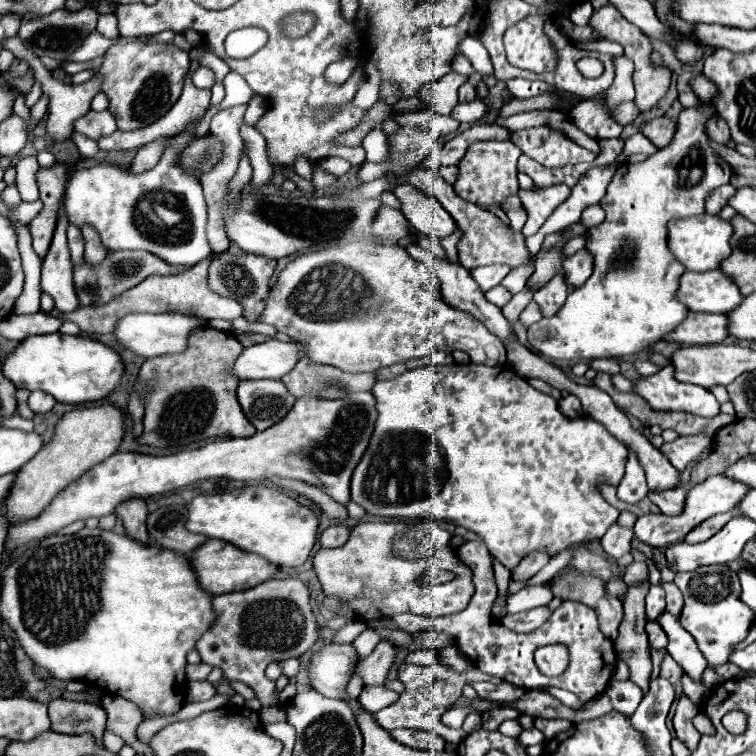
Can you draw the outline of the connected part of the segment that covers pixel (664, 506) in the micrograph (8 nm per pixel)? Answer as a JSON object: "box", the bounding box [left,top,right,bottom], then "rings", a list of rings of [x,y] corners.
{"box":[648,488,688,514],"rings":[[[668,488],[666,492],[648,492],[648,498],[662,510],[662,514],[680,514],[688,488]]]}

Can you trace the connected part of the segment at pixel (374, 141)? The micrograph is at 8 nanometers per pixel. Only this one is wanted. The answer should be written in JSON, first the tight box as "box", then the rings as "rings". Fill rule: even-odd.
{"box":[364,130,390,162],"rings":[[[370,130],[364,138],[364,148],[366,148],[366,160],[372,158],[370,162],[384,162],[390,154],[388,150],[388,138],[382,130]]]}

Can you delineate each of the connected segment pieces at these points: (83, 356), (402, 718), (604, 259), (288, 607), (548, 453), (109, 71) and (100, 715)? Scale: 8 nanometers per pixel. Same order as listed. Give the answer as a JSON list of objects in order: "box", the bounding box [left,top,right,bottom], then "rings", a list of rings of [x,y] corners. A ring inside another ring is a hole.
[{"box":[2,334,124,404],"rings":[[[36,334],[22,340],[2,360],[4,376],[20,390],[42,390],[52,394],[58,402],[84,404],[106,398],[120,382],[124,364],[120,356],[98,340],[66,334]]]},{"box":[374,664,502,744],"rings":[[[402,664],[400,670],[398,670],[398,678],[402,680],[404,684],[404,692],[400,694],[400,700],[380,712],[374,714],[376,722],[386,728],[386,730],[394,730],[394,728],[411,728],[416,730],[428,730],[428,732],[434,732],[438,736],[442,736],[444,740],[450,740],[454,744],[459,744],[467,736],[463,730],[452,730],[452,728],[446,728],[442,722],[440,722],[440,714],[444,710],[450,708],[450,704],[462,694],[462,688],[468,684],[468,682],[490,682],[492,684],[500,684],[502,679],[489,676],[470,666],[466,672],[456,672],[454,668],[450,666],[442,666],[442,664],[436,664],[436,666],[420,666],[420,664]]]},{"box":[528,74,732,362],"rings":[[[704,74],[694,76],[694,78],[690,80],[690,88],[692,88],[692,92],[696,94],[700,106],[684,108],[684,110],[678,114],[674,140],[672,140],[666,148],[660,148],[656,154],[648,156],[644,162],[638,162],[638,164],[628,164],[628,162],[626,162],[626,164],[622,164],[622,166],[618,168],[616,176],[612,178],[612,182],[610,182],[610,186],[608,186],[608,190],[606,190],[606,196],[600,200],[602,210],[606,210],[606,220],[604,220],[600,226],[588,230],[588,244],[586,244],[586,250],[594,254],[594,272],[592,272],[592,276],[586,280],[586,284],[584,284],[582,288],[578,288],[578,290],[574,290],[574,292],[568,294],[564,306],[562,306],[552,318],[542,318],[540,322],[536,322],[536,324],[532,324],[532,326],[528,328],[528,342],[530,342],[532,348],[538,350],[542,356],[546,356],[546,358],[550,358],[550,360],[576,360],[576,362],[580,362],[580,360],[594,360],[594,358],[632,358],[632,356],[636,356],[636,354],[640,354],[640,352],[650,350],[650,346],[652,346],[654,342],[658,342],[664,334],[668,334],[670,330],[674,330],[674,326],[678,326],[678,324],[684,320],[688,308],[686,308],[684,304],[680,304],[680,302],[674,298],[674,294],[676,294],[676,288],[678,288],[678,278],[684,274],[686,268],[670,254],[670,250],[668,250],[668,246],[666,246],[666,224],[668,224],[672,218],[688,218],[688,216],[704,214],[704,198],[706,198],[714,188],[718,188],[718,186],[722,186],[722,184],[728,184],[728,182],[730,182],[730,174],[732,174],[730,164],[728,164],[726,160],[722,160],[722,158],[718,156],[718,152],[710,146],[712,138],[710,138],[710,134],[706,132],[708,120],[716,116],[716,112],[714,112],[714,96],[718,96],[718,88],[714,88],[714,82],[712,82],[712,80],[706,80]]]},{"box":[196,580,318,706],"rings":[[[266,580],[254,588],[240,590],[240,592],[228,592],[212,598],[212,610],[216,614],[214,624],[208,632],[202,634],[202,638],[196,642],[196,650],[202,656],[202,662],[210,666],[218,666],[224,672],[224,678],[228,680],[240,680],[248,684],[262,706],[276,706],[278,704],[278,692],[276,684],[270,682],[264,676],[264,670],[270,662],[280,662],[284,658],[300,658],[318,638],[318,624],[310,610],[310,596],[308,588],[300,580]]]},{"box":[350,362,628,570],"rings":[[[474,362],[464,364],[464,366],[460,366],[460,364],[448,364],[448,366],[428,364],[426,368],[406,370],[404,374],[400,374],[392,380],[376,382],[372,388],[372,394],[376,398],[378,418],[376,418],[376,426],[374,426],[370,444],[368,444],[362,460],[358,462],[358,466],[352,474],[352,482],[350,482],[352,502],[360,504],[368,514],[384,516],[384,518],[430,518],[430,520],[444,520],[444,522],[452,522],[462,528],[470,528],[486,542],[490,552],[508,570],[512,570],[522,560],[522,556],[526,556],[528,552],[532,552],[540,546],[548,546],[548,552],[554,556],[558,550],[566,548],[568,544],[602,538],[606,534],[606,530],[612,526],[612,522],[618,518],[618,510],[614,506],[610,506],[600,496],[600,492],[596,490],[596,484],[600,484],[600,482],[612,484],[612,486],[620,484],[620,480],[624,476],[624,466],[628,462],[628,448],[624,444],[620,444],[600,422],[594,422],[588,416],[580,416],[576,420],[562,416],[562,412],[558,410],[558,402],[552,396],[546,396],[546,394],[534,390],[510,366],[478,366]]]},{"box":[97,35,190,130],"rings":[[[120,35],[116,44],[105,53],[102,66],[97,70],[97,73],[103,77],[102,92],[109,100],[108,110],[114,114],[120,130],[138,130],[156,122],[160,116],[164,116],[178,100],[184,86],[184,78],[190,68],[188,52],[178,50],[174,44],[148,42],[148,39],[149,36],[123,37]]]},{"box":[48,698,106,744],"rings":[[[54,698],[48,704],[52,730],[62,734],[84,734],[92,732],[96,742],[102,744],[102,734],[106,728],[106,712],[90,702],[72,702],[64,698]]]}]

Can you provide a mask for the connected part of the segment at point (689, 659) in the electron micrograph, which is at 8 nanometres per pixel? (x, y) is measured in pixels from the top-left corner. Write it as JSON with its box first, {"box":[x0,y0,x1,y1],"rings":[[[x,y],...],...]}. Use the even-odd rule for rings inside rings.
{"box":[658,612,708,682],"rings":[[[664,612],[658,618],[658,624],[664,628],[664,632],[668,634],[668,654],[678,662],[678,666],[684,670],[684,674],[688,674],[690,678],[694,678],[696,682],[700,682],[708,662],[702,656],[702,652],[698,650],[694,638],[684,632],[684,628],[680,626],[680,622],[676,620],[676,616]]]}

